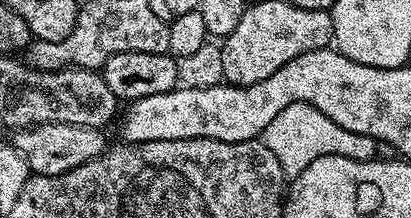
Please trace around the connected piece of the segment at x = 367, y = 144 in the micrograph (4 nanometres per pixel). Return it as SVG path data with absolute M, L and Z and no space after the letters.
M292 103L268 123L264 140L268 151L280 159L280 167L288 179L298 177L305 171L315 159L324 155L340 155L344 159L356 159L357 161L375 160L376 142L368 135L356 135L356 131L344 131L344 127L332 123L328 115L316 111L308 103Z

